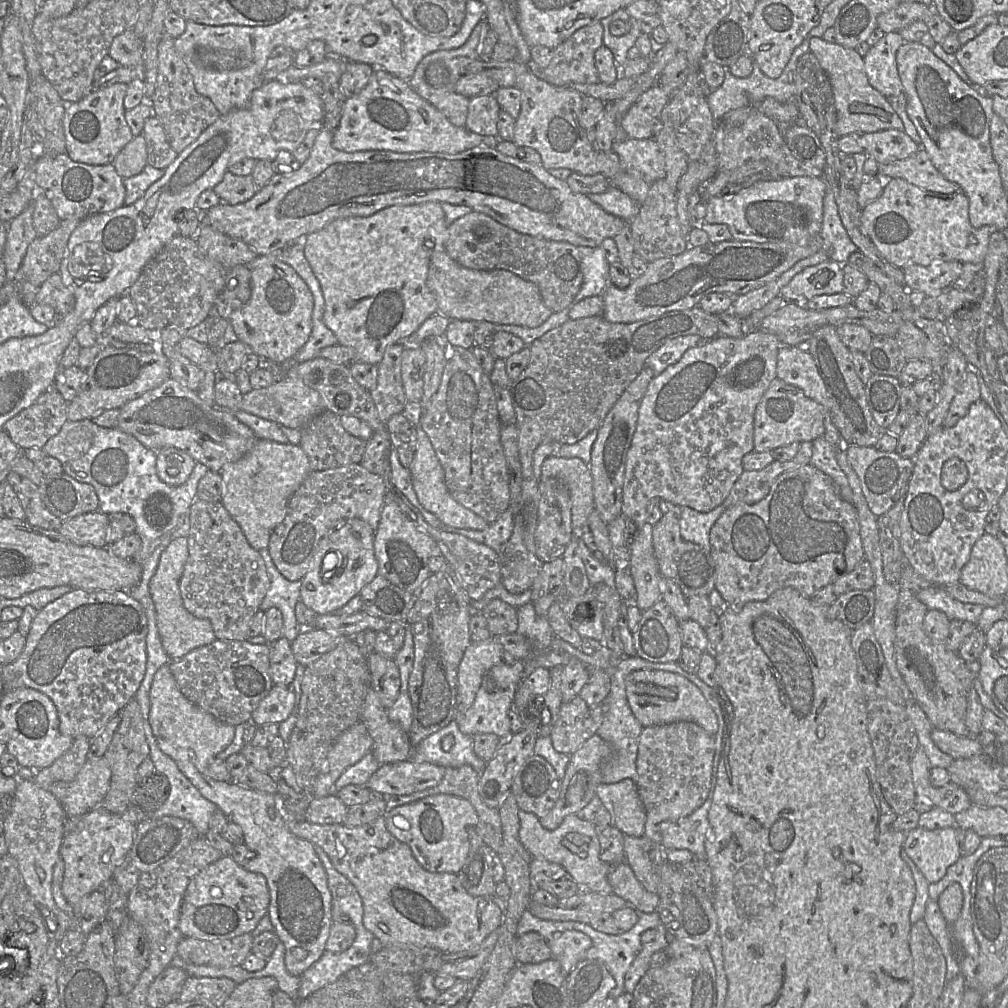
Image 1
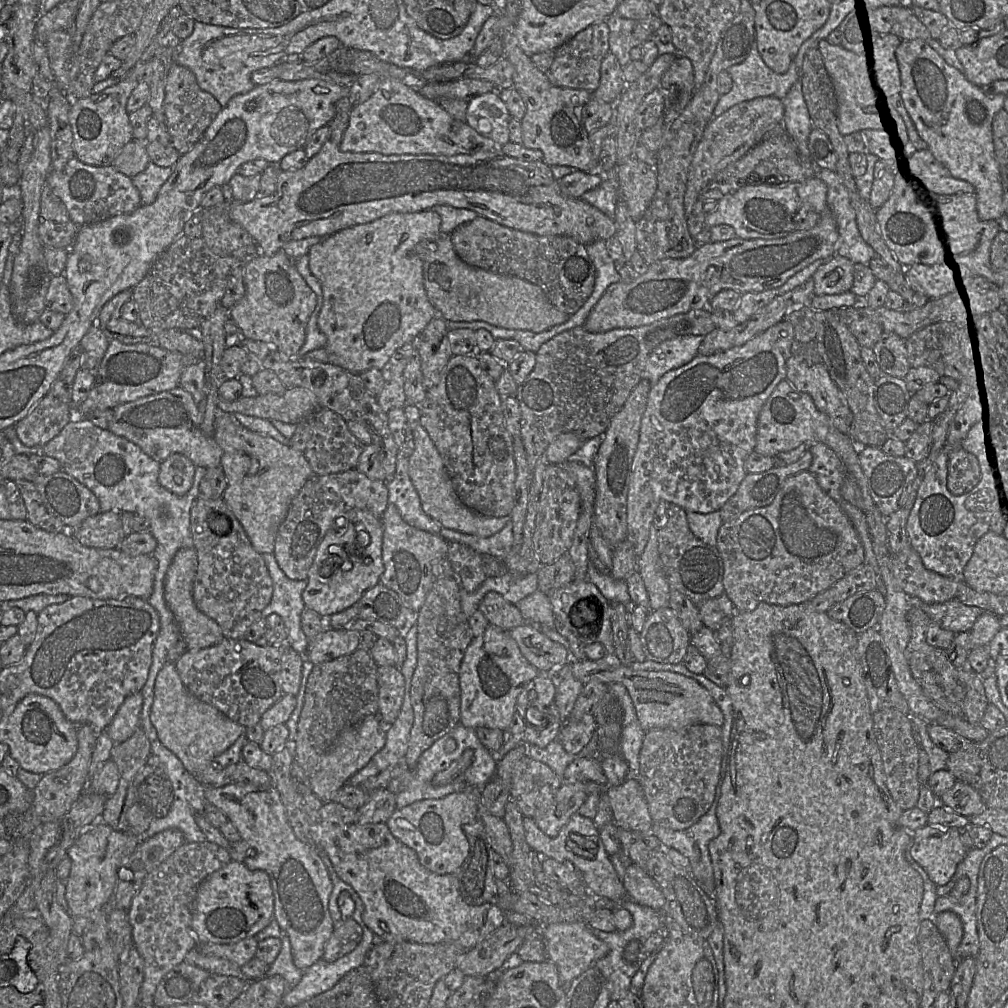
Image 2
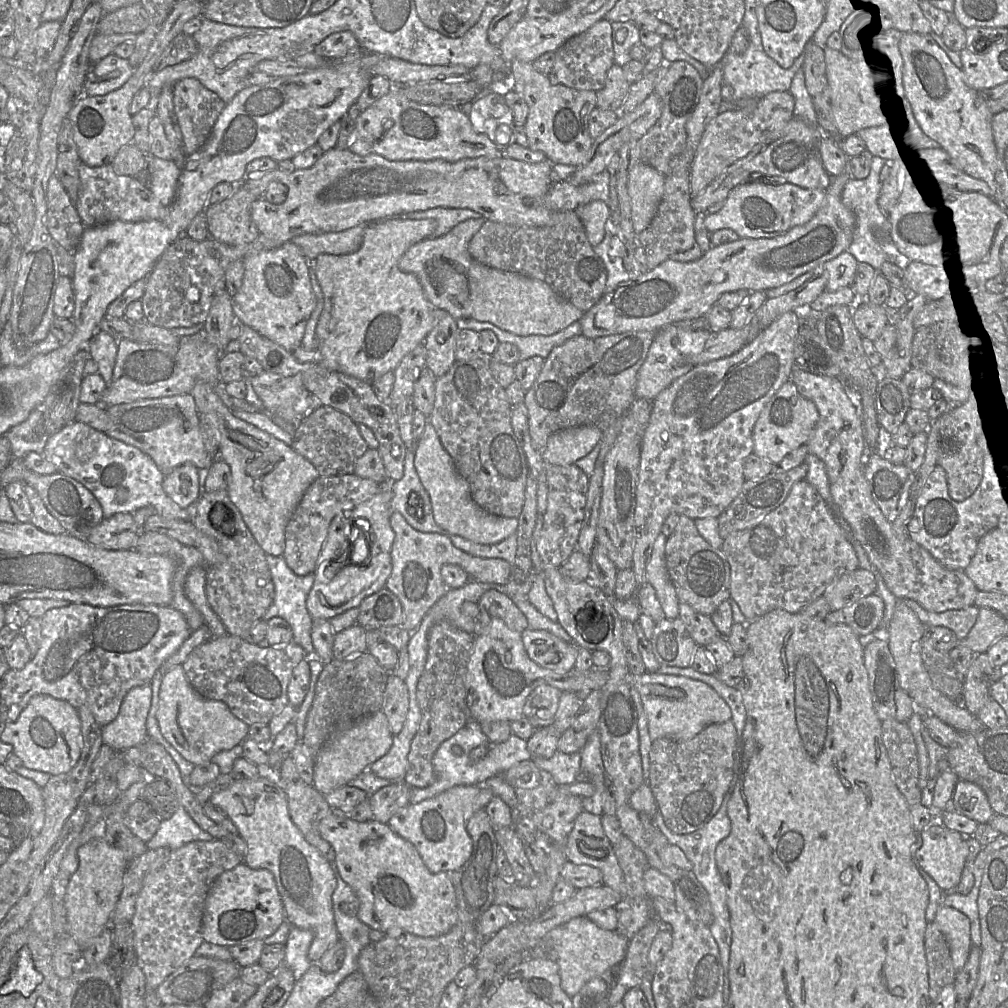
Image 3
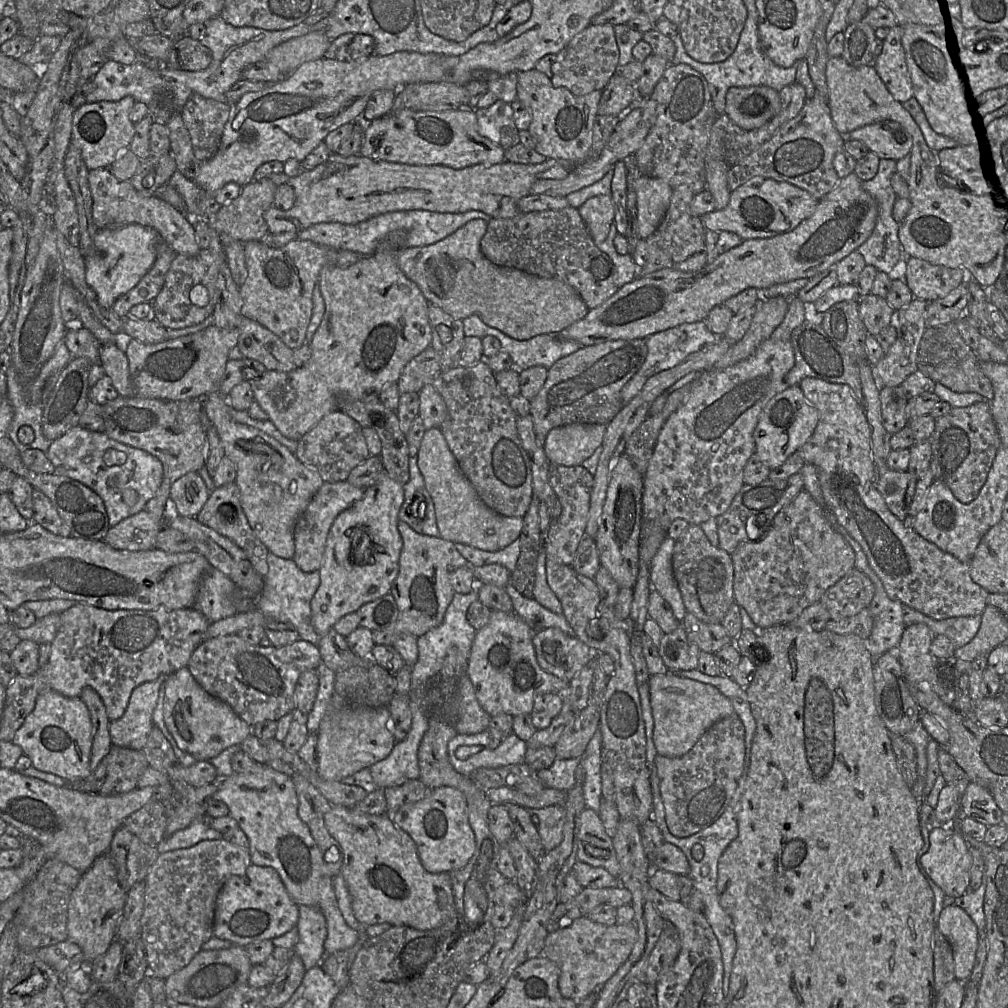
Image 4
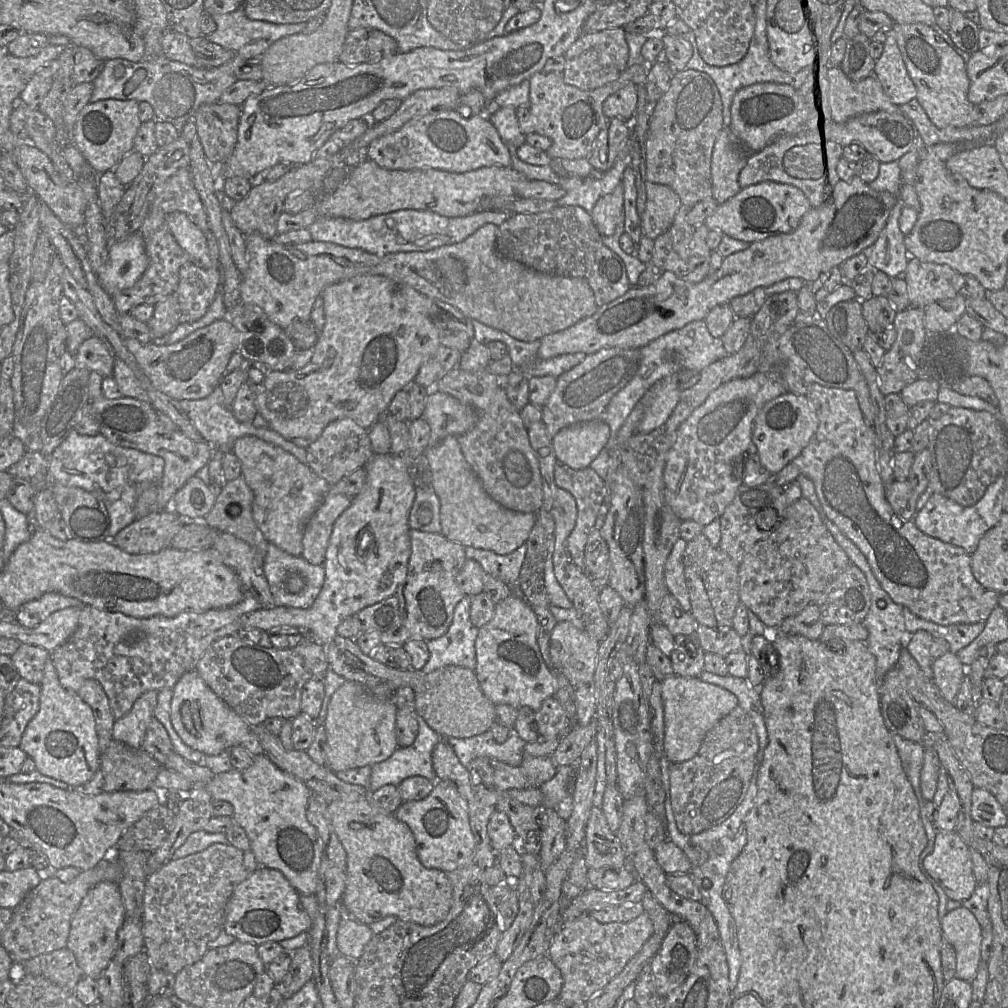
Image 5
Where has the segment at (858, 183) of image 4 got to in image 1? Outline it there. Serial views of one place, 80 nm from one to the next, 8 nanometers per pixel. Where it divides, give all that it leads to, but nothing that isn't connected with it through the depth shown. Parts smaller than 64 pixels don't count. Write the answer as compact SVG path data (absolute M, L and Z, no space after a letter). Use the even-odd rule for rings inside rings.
M820 234L805 244L732 239L689 246L680 255L650 262L647 271L627 288L620 289L610 284L603 293L602 317L612 323L633 323L666 312L698 307L700 300L709 293L727 293L737 297L776 280L795 263L820 250Z

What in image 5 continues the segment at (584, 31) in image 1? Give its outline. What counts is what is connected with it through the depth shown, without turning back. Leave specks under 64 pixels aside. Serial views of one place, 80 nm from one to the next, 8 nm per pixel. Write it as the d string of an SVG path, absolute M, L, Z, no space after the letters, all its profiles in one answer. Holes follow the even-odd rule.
M623 28L605 29L593 33L581 33L564 52L565 67L562 71L566 84L583 91L594 90L616 80L627 67L628 46Z

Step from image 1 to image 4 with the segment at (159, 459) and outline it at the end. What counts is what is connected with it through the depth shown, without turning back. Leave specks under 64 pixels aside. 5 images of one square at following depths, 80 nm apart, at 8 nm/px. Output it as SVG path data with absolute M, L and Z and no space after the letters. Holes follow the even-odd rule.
M188 472L176 480L170 497L176 505L174 515L196 517L207 502L210 490L198 472Z

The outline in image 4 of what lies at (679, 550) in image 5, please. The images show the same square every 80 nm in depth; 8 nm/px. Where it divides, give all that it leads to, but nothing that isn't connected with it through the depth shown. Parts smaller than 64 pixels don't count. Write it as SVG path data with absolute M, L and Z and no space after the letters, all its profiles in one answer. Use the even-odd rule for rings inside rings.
M666 537L649 565L651 587L666 600L675 618L683 621L687 613L681 592L673 573L672 555L675 540Z

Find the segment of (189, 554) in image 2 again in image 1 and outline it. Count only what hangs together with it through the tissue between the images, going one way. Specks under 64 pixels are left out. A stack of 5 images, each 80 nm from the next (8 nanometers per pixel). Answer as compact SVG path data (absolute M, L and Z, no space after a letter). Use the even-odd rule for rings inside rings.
M176 538L162 552L156 571L149 582L149 592L155 606L158 633L170 660L182 658L192 650L216 640L209 620L193 616L184 607L179 581L187 559L187 538Z

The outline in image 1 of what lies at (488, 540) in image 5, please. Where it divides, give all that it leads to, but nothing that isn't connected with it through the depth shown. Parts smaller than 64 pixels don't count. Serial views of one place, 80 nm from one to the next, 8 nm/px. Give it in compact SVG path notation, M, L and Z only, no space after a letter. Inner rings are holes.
M420 426L415 428L415 432L416 449L409 471L413 489L422 507L434 514L445 525L451 527L470 530L484 530L488 528L490 523L453 499L445 484L443 468L437 458L429 437Z

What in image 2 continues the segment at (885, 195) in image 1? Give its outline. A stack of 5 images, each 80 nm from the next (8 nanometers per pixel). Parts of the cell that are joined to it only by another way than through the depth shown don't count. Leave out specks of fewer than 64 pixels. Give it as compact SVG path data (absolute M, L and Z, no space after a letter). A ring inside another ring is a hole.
M898 172L888 200L875 210L875 214L884 242L904 267L914 264L950 263L971 268L979 276L991 281L994 269L990 263L990 249L993 239L1001 229L998 220L980 220L975 193L936 192Z

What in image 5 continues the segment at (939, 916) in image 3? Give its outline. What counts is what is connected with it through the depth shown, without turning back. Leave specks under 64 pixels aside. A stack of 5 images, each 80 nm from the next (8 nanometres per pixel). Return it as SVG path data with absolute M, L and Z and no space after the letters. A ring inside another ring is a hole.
M961 906L941 918L941 928L956 952L955 977L971 983L981 962L982 928L978 920Z

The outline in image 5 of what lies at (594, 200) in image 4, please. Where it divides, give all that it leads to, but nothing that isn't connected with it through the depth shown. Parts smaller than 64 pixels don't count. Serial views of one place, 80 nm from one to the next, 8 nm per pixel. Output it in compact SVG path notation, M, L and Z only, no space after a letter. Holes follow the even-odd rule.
M618 185L610 194L601 197L590 212L592 221L602 237L611 236L621 219L623 188Z

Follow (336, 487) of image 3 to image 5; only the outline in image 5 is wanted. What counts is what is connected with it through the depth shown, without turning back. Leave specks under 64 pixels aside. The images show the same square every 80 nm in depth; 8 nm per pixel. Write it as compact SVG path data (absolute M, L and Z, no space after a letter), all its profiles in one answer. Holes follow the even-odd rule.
M328 493L308 521L302 539L302 557L313 565L323 565L336 520L349 507L352 498Z

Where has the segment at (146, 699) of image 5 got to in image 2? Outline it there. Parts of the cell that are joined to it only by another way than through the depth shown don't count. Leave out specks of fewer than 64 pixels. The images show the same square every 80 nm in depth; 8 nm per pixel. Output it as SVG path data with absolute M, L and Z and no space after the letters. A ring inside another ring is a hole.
M141 692L133 693L125 698L112 722L104 730L113 743L128 740L136 729L141 726L142 707L143 695Z

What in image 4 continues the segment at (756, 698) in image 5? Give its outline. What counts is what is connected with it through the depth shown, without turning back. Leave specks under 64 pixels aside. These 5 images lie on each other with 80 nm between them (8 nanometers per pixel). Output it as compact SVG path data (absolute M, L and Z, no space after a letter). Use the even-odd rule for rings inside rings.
M681 670L671 671L668 673L674 673L680 677L686 677L694 679L699 682L711 684L724 694L731 701L734 713L736 713L745 726L745 743L746 743L746 757L744 763L744 769L748 769L750 751L752 741L756 730L756 721L752 715L750 703L747 698L746 690L739 684L737 684L732 678L723 674L717 676L710 676L695 670Z

